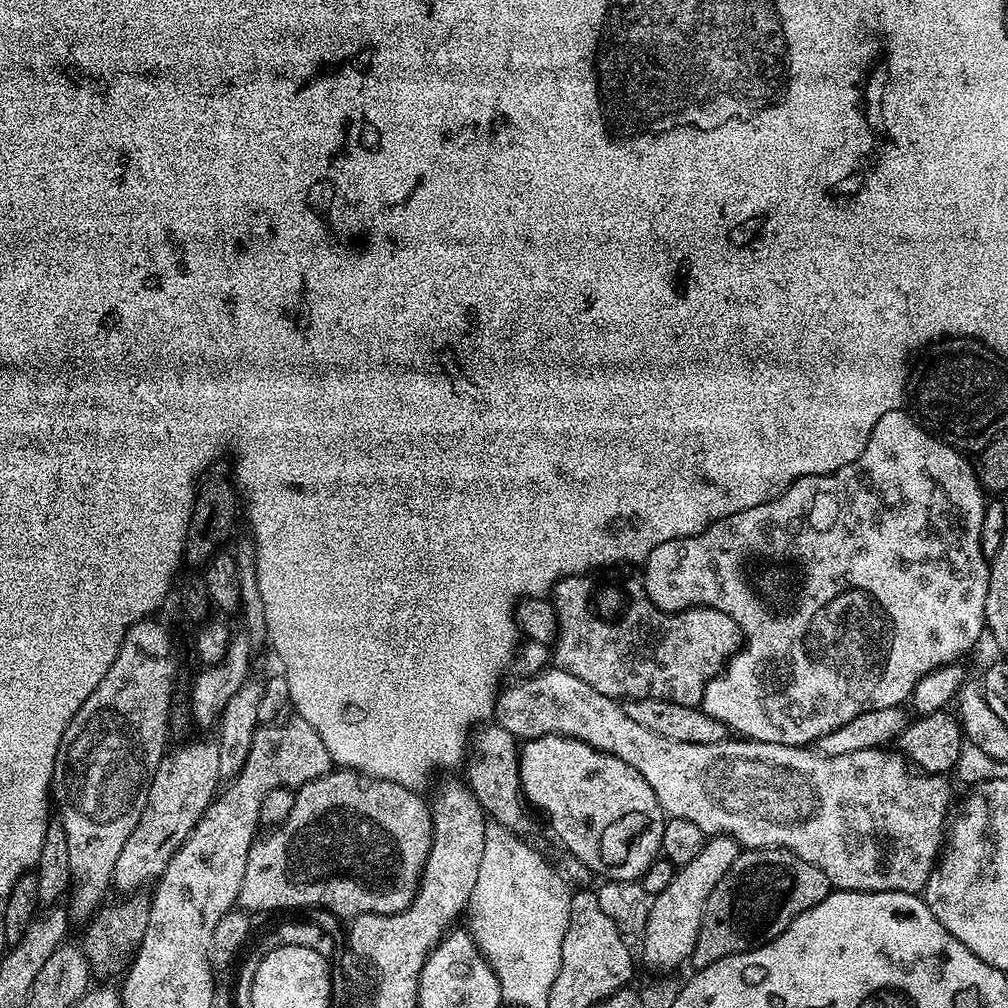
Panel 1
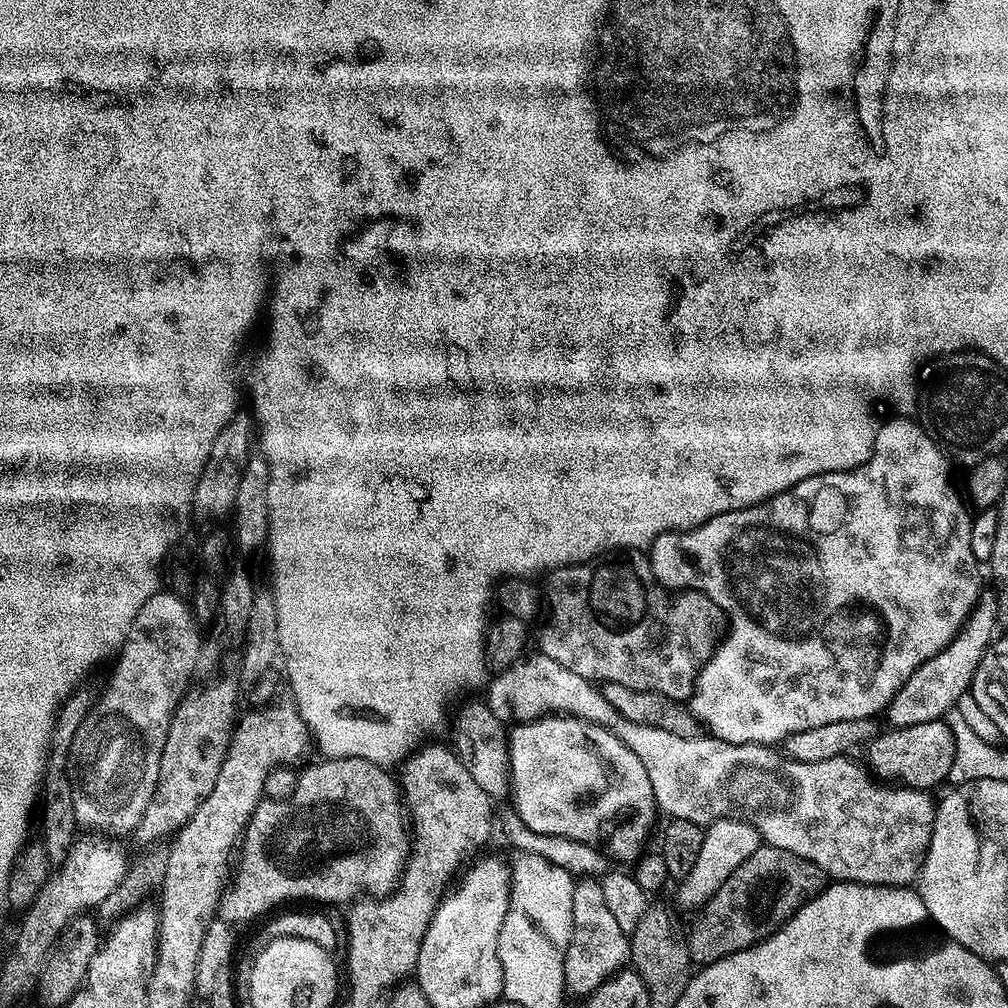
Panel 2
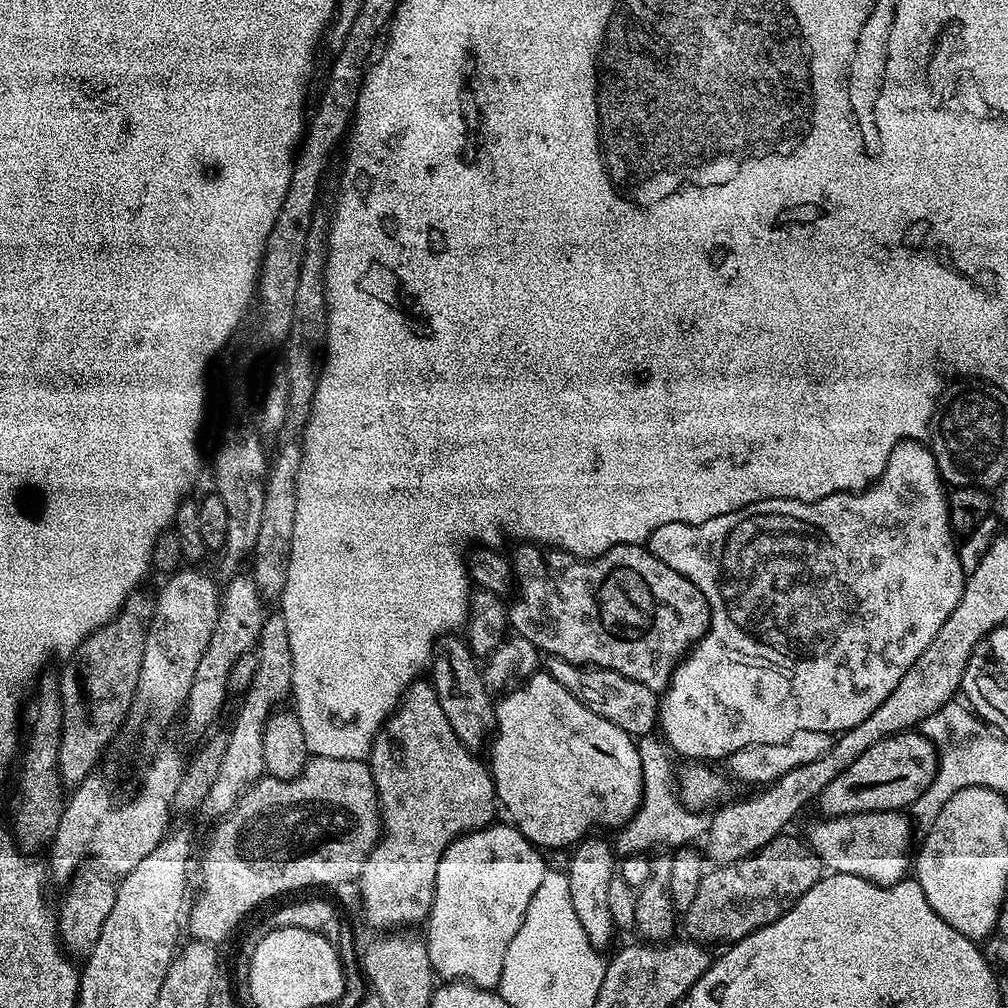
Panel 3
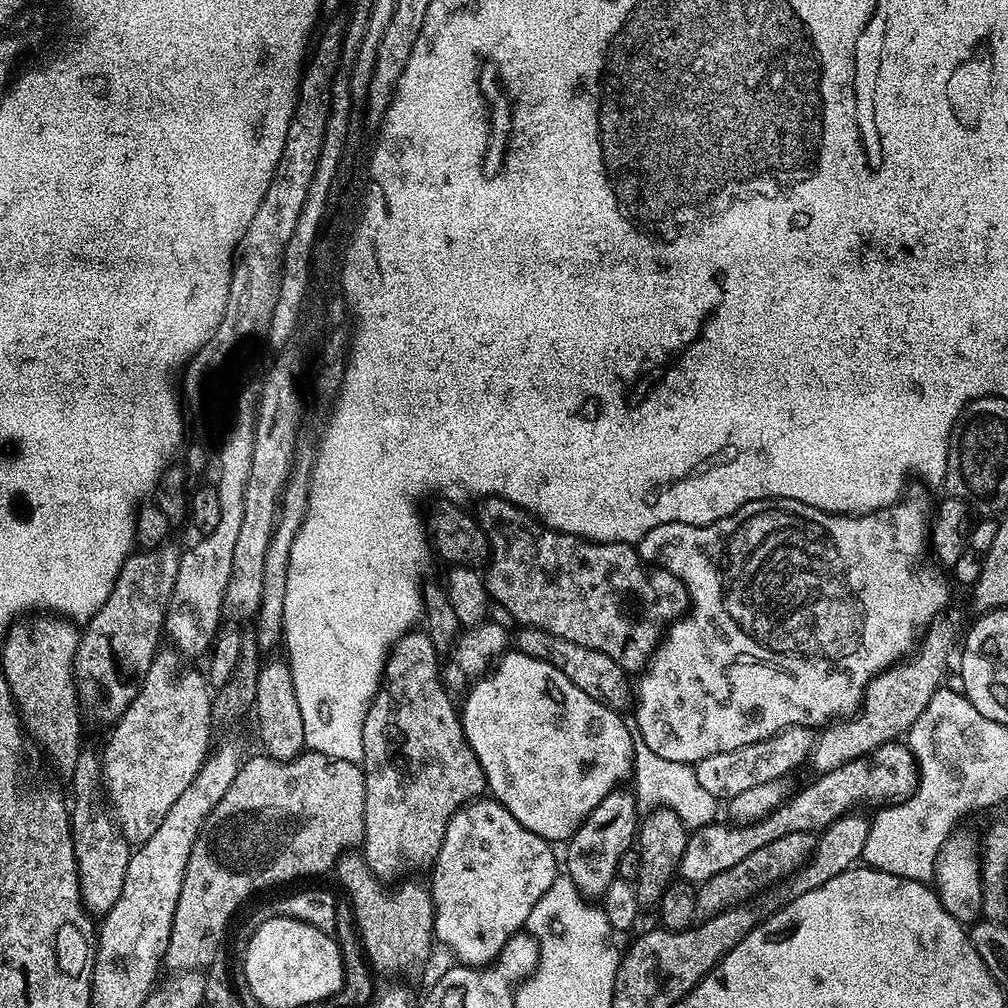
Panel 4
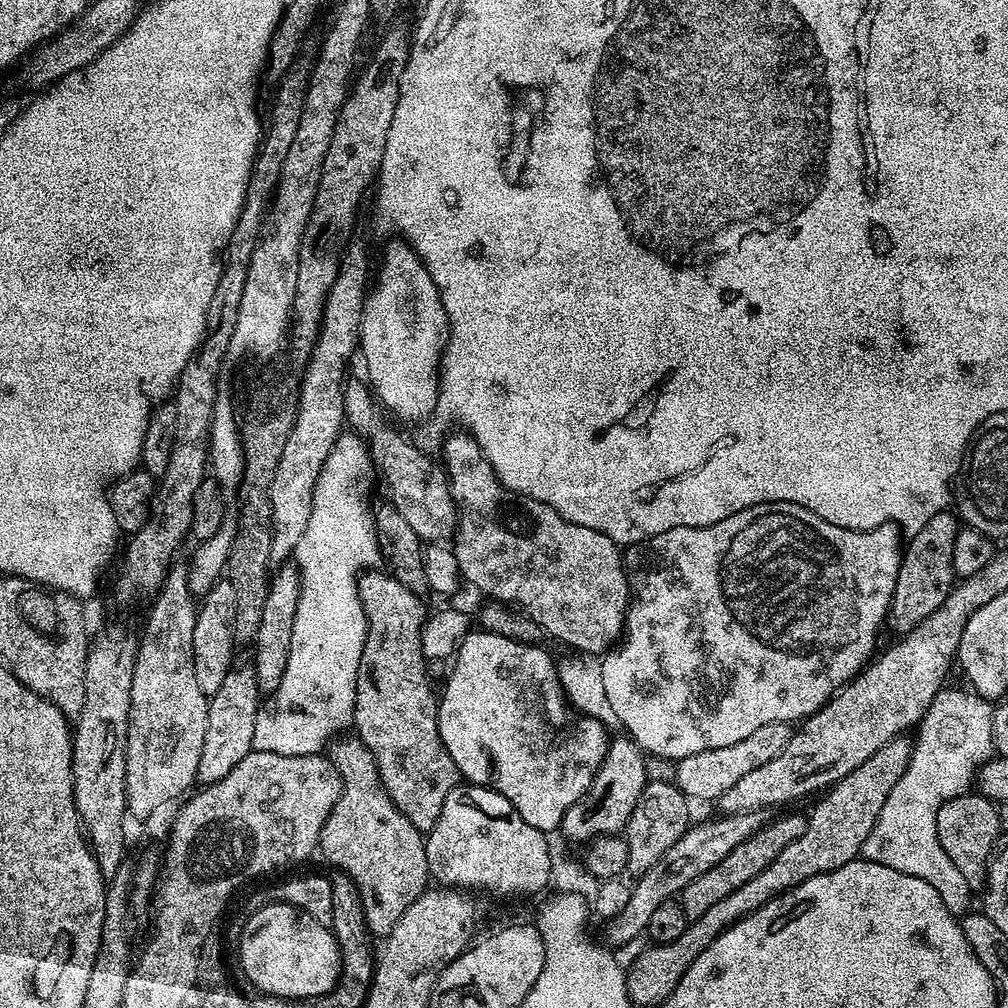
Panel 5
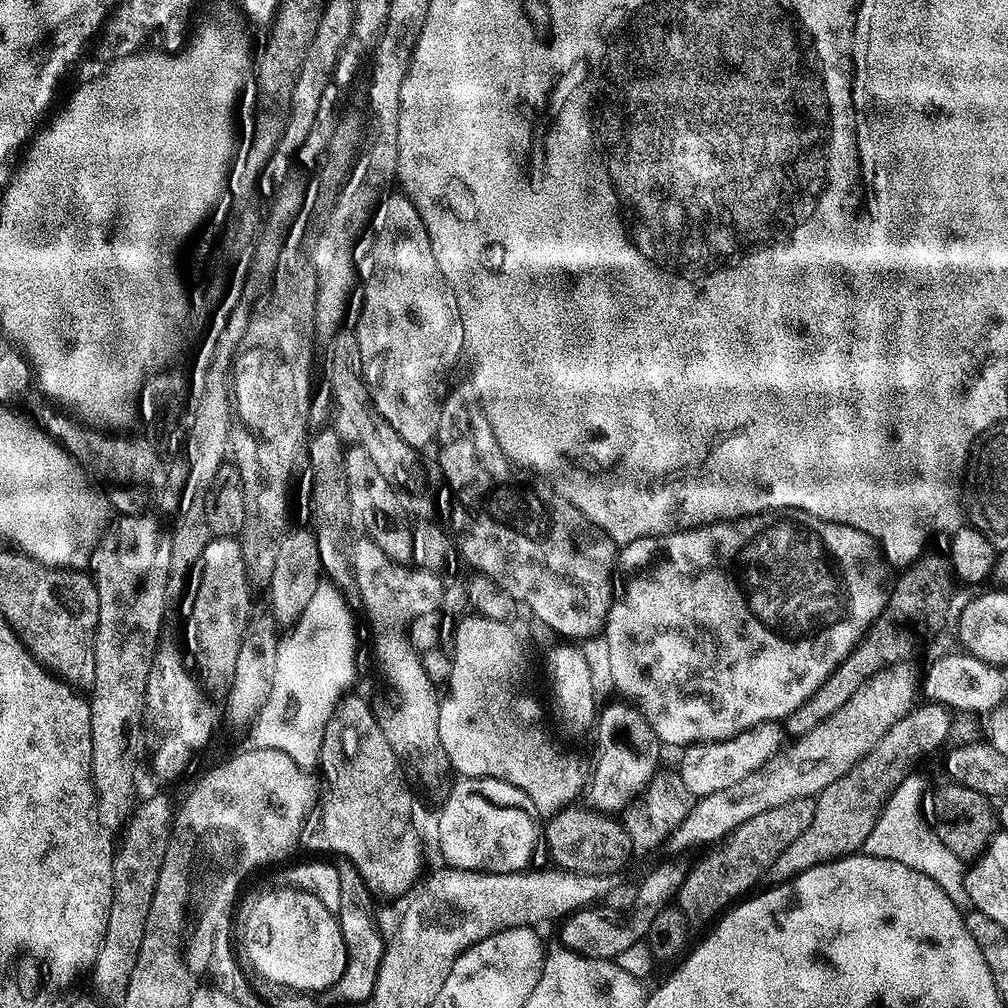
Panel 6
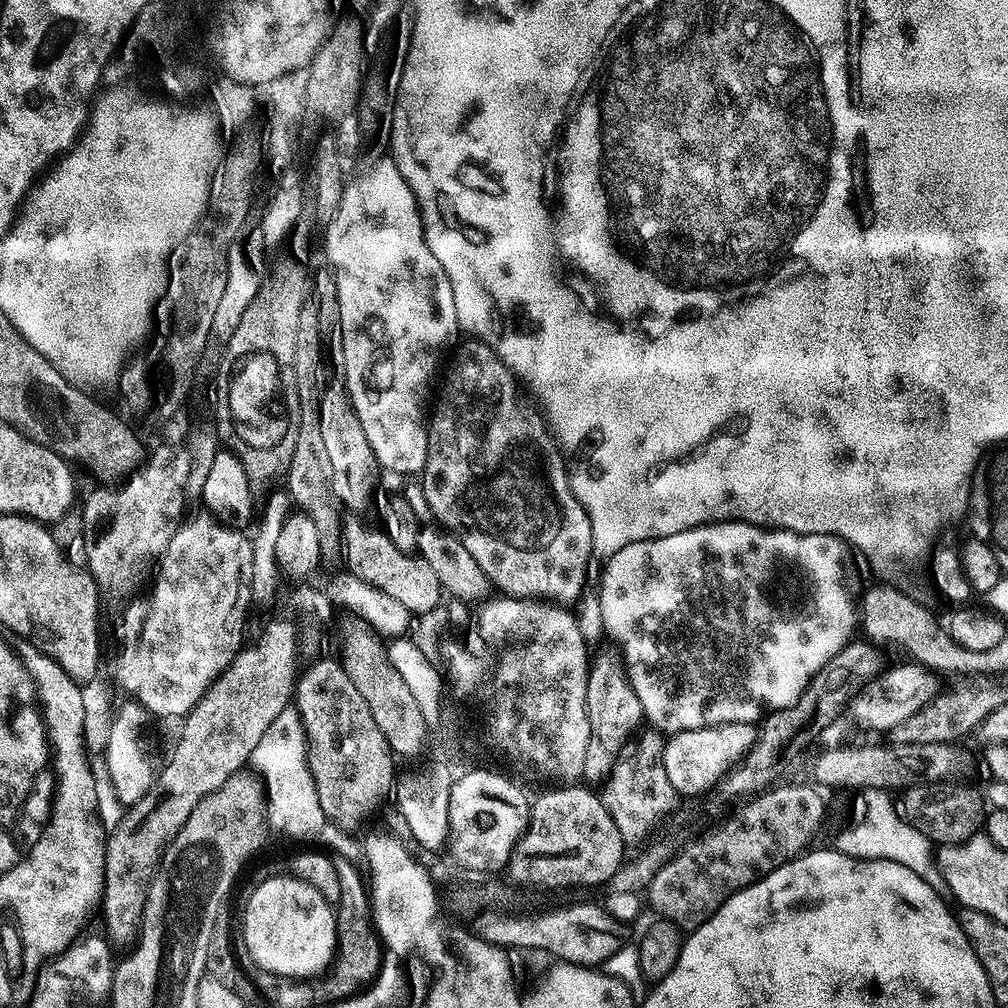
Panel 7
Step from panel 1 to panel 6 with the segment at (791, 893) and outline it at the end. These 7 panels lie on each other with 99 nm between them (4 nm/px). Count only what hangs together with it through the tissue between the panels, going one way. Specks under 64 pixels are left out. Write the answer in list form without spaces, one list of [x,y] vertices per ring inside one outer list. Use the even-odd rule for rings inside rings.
[[[815,799],[786,802],[786,806],[774,806],[755,818],[746,818],[730,835],[703,853],[704,857],[685,871],[674,897],[675,907],[693,925],[713,923],[725,910],[731,909],[741,898],[747,897],[757,887],[763,876],[771,873],[776,859],[788,849],[796,838],[801,837],[814,822]]]

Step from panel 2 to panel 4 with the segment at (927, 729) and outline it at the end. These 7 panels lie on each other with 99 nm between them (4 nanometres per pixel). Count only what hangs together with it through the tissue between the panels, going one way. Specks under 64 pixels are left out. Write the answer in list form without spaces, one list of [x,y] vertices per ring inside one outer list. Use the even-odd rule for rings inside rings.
[[[893,742],[878,746],[862,758],[854,758],[838,770],[819,773],[813,784],[791,793],[777,808],[770,810],[762,818],[747,822],[713,822],[702,825],[689,835],[686,848],[682,850],[678,876],[681,881],[699,886],[705,880],[738,866],[742,858],[747,858],[754,850],[782,838],[782,834],[811,832],[819,834],[838,817],[849,813],[852,804],[876,804],[885,806],[906,800],[914,795],[919,782],[919,769],[914,754],[907,743]]]

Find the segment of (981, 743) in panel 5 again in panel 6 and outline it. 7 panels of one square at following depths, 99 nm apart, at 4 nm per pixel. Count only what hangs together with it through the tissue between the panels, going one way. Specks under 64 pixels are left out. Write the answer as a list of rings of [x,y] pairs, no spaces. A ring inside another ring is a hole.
[[[915,774],[904,777],[902,783],[895,788],[885,801],[879,820],[870,837],[866,838],[863,853],[867,856],[888,858],[890,861],[900,862],[909,866],[918,873],[926,874],[942,887],[943,892],[960,912],[968,913],[972,907],[970,894],[965,890],[964,873],[965,863],[961,857],[953,854],[945,843],[938,838],[931,825],[923,818],[923,801],[926,788],[923,788],[921,780]]]

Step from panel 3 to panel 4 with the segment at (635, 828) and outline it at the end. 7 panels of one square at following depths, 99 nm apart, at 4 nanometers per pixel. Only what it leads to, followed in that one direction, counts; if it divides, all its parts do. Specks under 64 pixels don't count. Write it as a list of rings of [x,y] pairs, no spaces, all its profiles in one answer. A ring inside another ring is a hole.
[[[635,726],[629,727],[632,748],[632,793],[636,798],[637,809],[642,812],[652,811],[654,808],[668,808],[678,814],[685,828],[695,830],[702,825],[713,823],[716,812],[720,807],[716,796],[707,793],[699,785],[695,767],[682,762],[673,762],[668,758],[659,757],[642,741],[641,732]]]

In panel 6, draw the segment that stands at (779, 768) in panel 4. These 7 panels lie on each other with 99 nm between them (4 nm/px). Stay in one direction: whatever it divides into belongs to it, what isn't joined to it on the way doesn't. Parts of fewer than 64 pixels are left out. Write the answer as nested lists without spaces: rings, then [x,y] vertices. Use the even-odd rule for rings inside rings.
[[[767,720],[729,740],[708,740],[705,744],[687,745],[683,749],[684,757],[680,760],[678,774],[693,798],[718,794],[718,790],[726,790],[726,786],[742,782],[746,774],[757,772],[767,760],[773,760],[785,744],[786,733],[783,727],[775,720]]]

